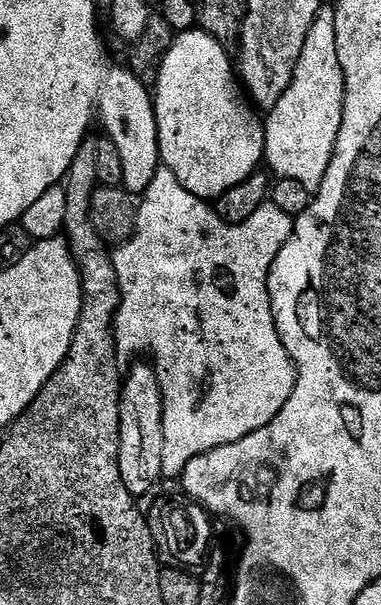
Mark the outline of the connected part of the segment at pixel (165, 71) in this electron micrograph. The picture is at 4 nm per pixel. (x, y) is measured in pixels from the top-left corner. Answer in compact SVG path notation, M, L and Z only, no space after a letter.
M197 28L177 33L172 39L172 46L166 52L164 62L160 65L160 75L154 83L161 163L170 168L174 176L178 176L182 188L205 200L221 198L227 190L242 184L242 180L261 169L260 161L263 160L264 154L266 158L264 126L261 119L260 122L256 119L257 111L250 105L238 81L233 59L231 62L224 50L227 50L225 43L219 42L205 30Z

